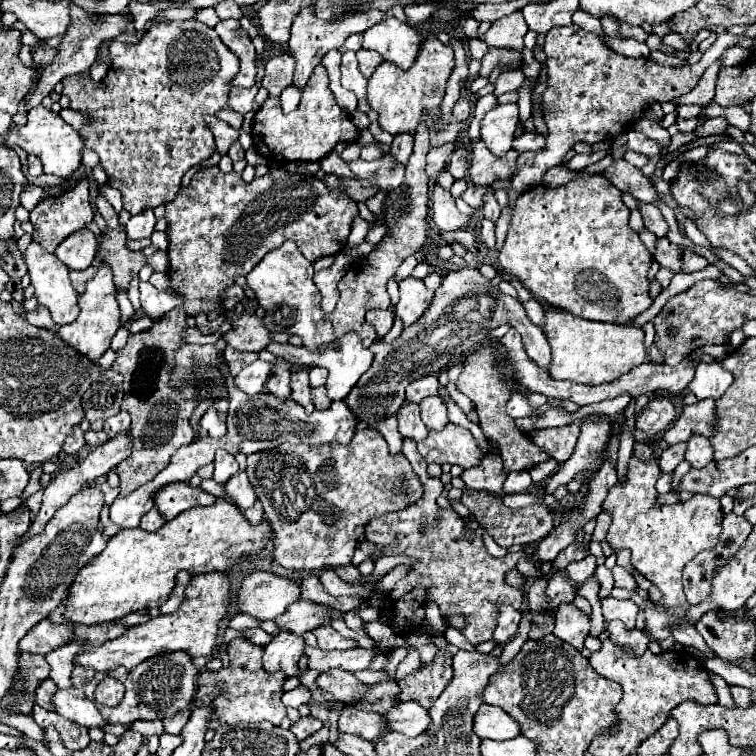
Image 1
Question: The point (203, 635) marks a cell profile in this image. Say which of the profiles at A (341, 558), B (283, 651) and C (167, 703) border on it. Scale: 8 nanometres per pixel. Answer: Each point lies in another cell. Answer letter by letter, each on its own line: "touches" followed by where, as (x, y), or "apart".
A: apart
B: apart
C: touches (136, 664)

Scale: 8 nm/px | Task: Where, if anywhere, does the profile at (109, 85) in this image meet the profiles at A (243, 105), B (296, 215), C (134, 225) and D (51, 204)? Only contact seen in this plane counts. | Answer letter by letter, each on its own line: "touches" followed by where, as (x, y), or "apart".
A: touches (228, 96)
B: touches (174, 196)
C: touches (142, 210)
D: apart

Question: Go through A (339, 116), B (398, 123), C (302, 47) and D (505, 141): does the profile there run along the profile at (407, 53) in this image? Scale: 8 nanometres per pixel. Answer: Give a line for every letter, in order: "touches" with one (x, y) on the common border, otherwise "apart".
A: apart
B: touches (414, 58)
C: touches (383, 18)
D: apart

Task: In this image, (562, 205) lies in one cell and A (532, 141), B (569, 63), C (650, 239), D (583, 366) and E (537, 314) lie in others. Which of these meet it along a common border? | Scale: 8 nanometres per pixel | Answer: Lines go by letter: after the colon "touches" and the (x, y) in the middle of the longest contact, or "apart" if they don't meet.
A: apart
B: touches (530, 187)
C: touches (644, 246)
D: touches (586, 318)
E: touches (539, 301)

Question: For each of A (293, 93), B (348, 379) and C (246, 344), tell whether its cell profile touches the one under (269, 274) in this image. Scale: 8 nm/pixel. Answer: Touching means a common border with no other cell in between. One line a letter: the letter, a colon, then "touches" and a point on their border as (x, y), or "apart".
A: apart
B: touches (319, 345)
C: touches (266, 326)

